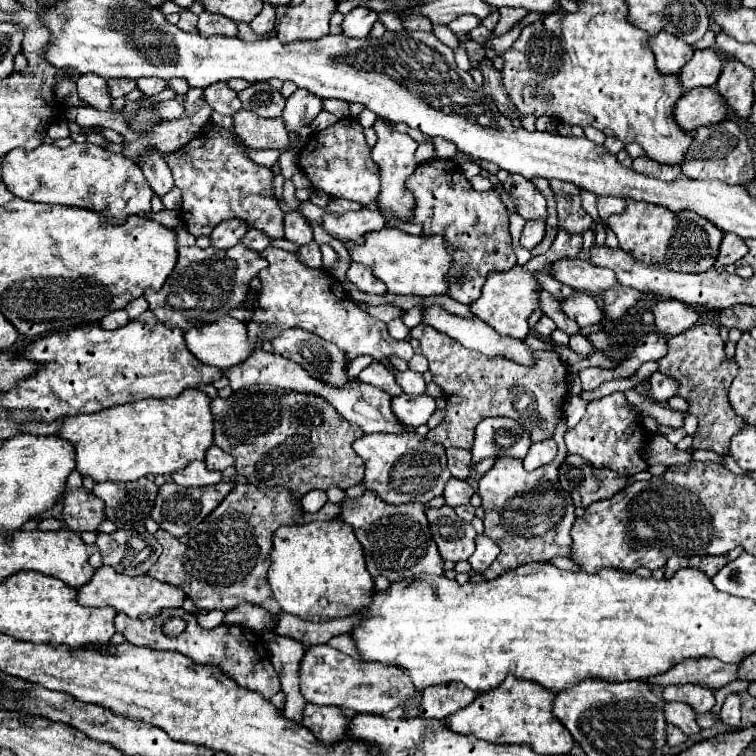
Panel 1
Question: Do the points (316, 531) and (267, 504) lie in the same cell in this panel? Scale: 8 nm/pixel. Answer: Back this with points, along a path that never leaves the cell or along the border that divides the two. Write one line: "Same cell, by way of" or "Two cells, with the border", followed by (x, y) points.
Two cells, with the border (271, 552), (273, 534), (282, 525), (304, 524), (306, 521), (312, 522), (315, 520), (331, 521), (336, 518)

